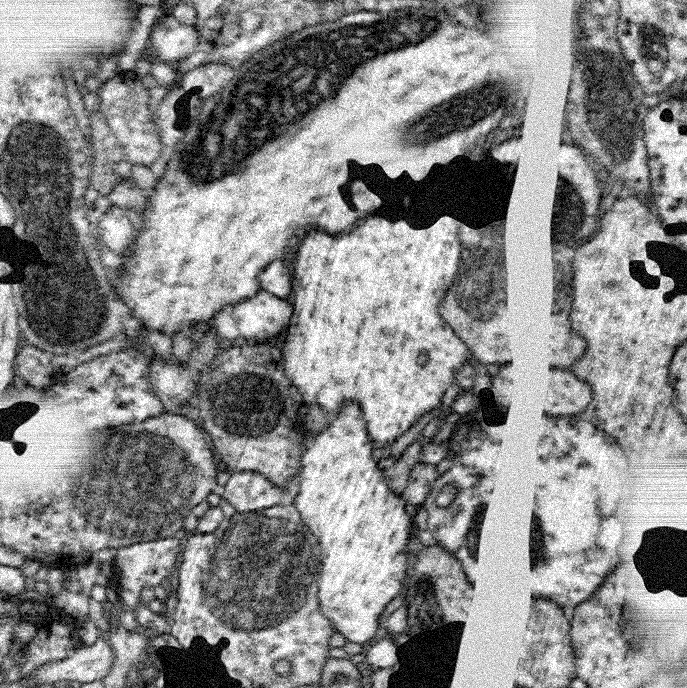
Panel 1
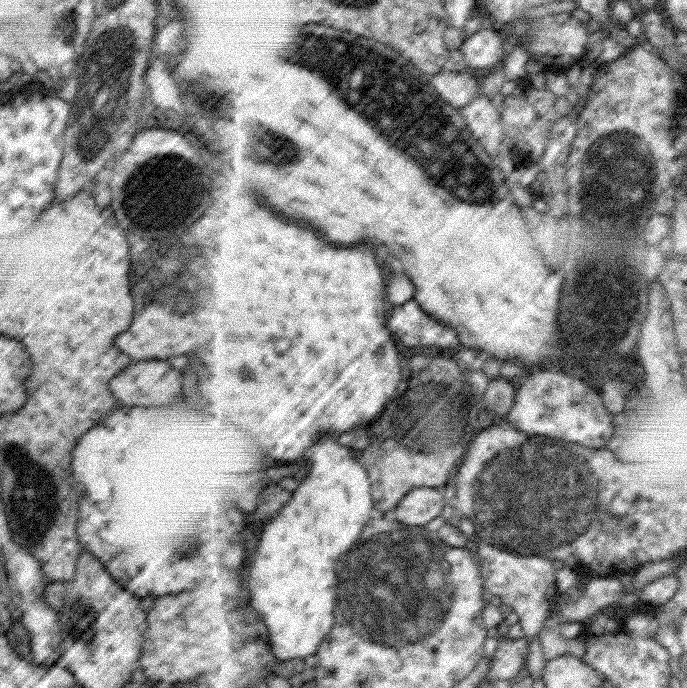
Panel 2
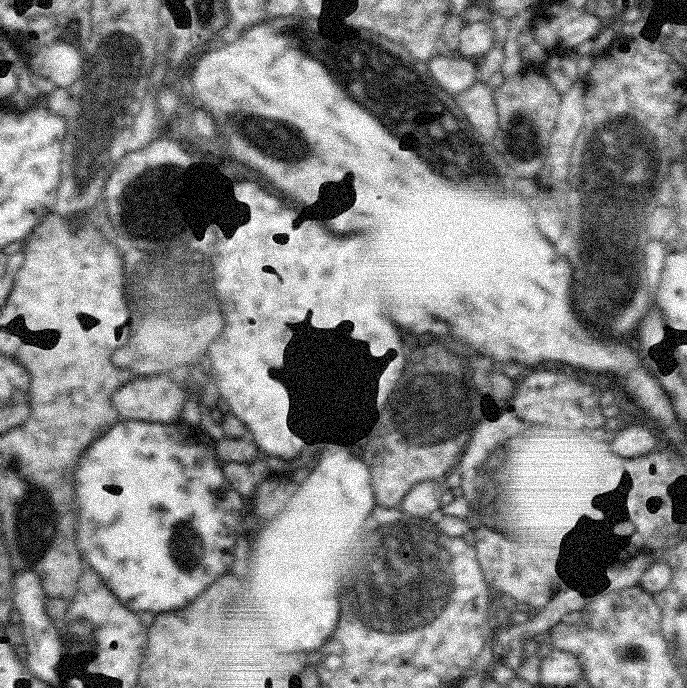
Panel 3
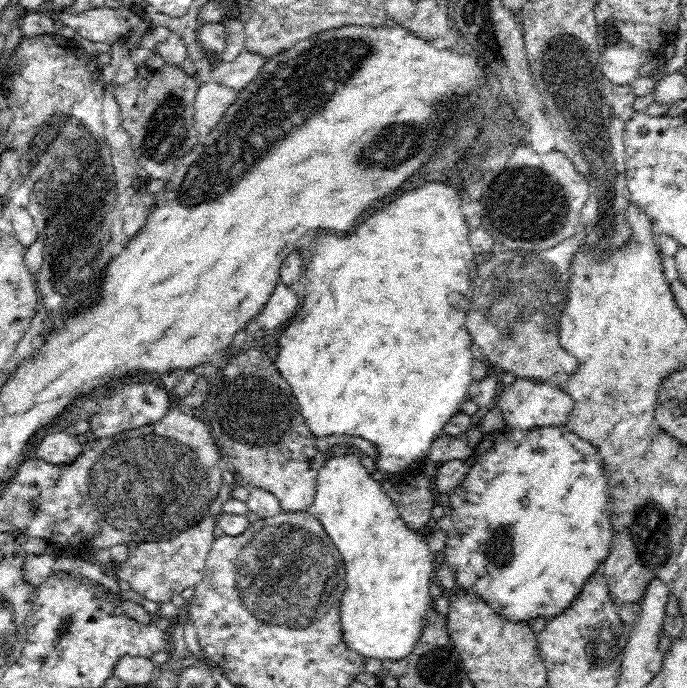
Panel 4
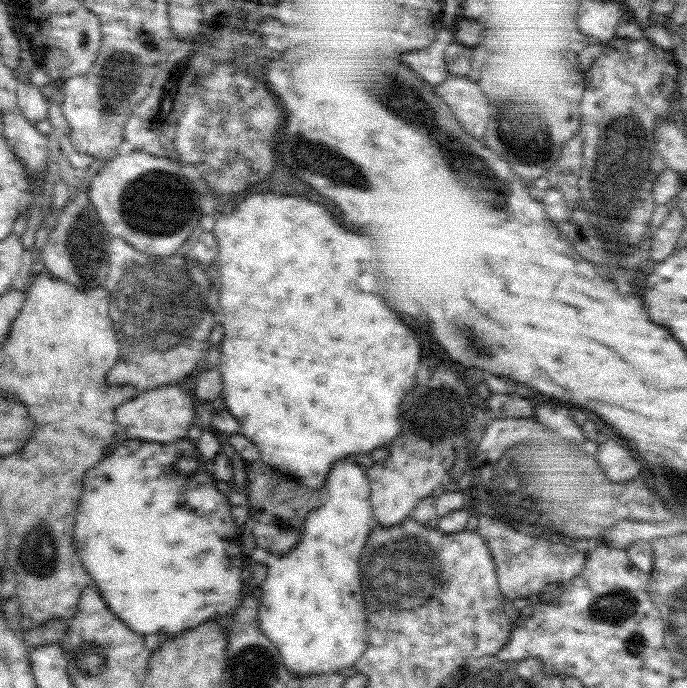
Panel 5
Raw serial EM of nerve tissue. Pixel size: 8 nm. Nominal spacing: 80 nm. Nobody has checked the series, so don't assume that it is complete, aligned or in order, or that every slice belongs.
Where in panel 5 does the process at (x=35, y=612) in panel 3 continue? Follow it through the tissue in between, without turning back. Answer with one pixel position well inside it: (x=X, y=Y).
(x=48, y=666)

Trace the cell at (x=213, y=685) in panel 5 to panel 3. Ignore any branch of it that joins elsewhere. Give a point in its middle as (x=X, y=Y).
(x=186, y=647)

